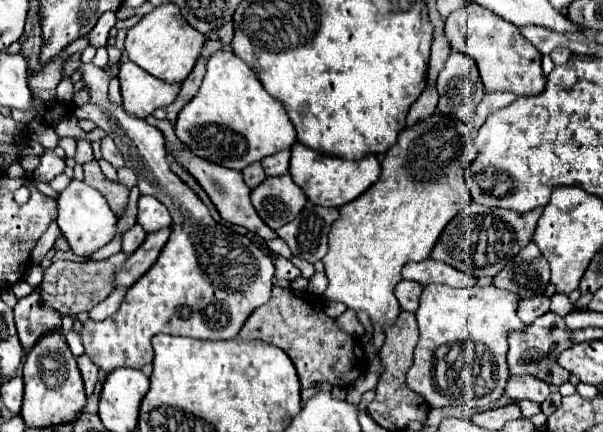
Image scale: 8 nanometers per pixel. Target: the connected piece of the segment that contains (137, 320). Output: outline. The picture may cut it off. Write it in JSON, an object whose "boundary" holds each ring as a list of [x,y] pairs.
{"boundary":[[[79,62],[81,70],[81,80],[85,84],[85,88],[89,90],[89,102],[79,106],[75,110],[77,118],[87,118],[91,122],[95,122],[97,128],[109,132],[111,130],[111,138],[117,144],[117,148],[123,154],[125,164],[135,172],[137,180],[139,180],[139,190],[141,194],[151,194],[157,196],[157,200],[161,200],[171,216],[173,216],[173,236],[169,238],[169,242],[165,244],[165,248],[161,250],[157,262],[129,288],[121,308],[117,310],[117,316],[111,316],[107,320],[101,322],[93,322],[87,320],[83,324],[81,330],[81,338],[83,338],[83,346],[85,346],[85,354],[105,372],[113,372],[115,368],[121,366],[129,366],[129,368],[141,368],[145,364],[153,362],[153,348],[151,348],[151,338],[159,332],[165,334],[173,334],[173,336],[189,336],[189,338],[205,338],[205,340],[229,340],[235,338],[239,334],[239,330],[243,328],[245,320],[263,304],[267,304],[271,300],[271,280],[275,274],[275,266],[273,260],[259,250],[257,244],[253,244],[247,236],[237,234],[235,230],[231,230],[229,226],[223,226],[219,222],[215,222],[209,214],[209,208],[197,198],[197,194],[179,178],[171,172],[165,156],[165,140],[163,134],[151,126],[147,120],[143,118],[135,118],[133,114],[127,114],[125,108],[121,104],[115,104],[109,100],[109,76],[103,68],[87,62]]]}

